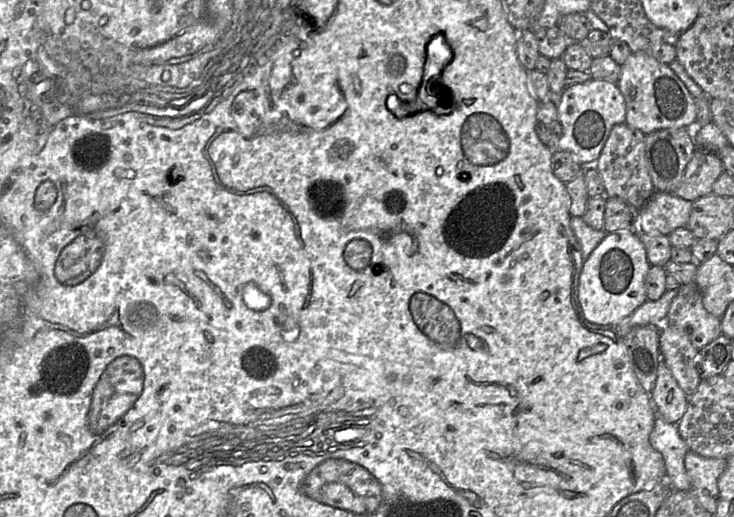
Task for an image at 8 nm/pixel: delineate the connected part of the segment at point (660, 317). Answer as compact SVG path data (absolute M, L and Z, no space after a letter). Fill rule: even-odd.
M678 289L667 290L661 298L656 301L647 299L621 322L604 327L612 328L620 337L626 335L635 326L652 324L661 327L661 325L665 324L669 307L677 293Z

